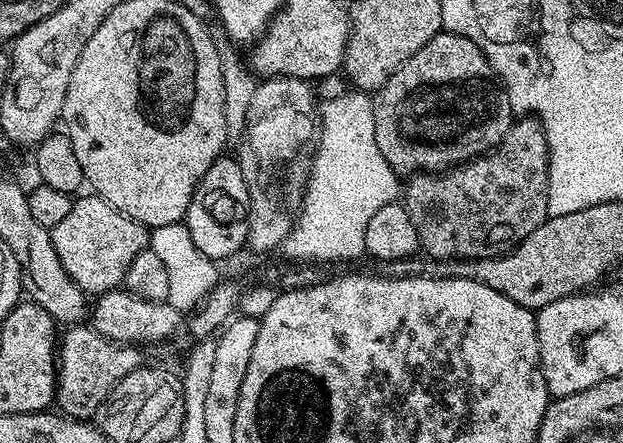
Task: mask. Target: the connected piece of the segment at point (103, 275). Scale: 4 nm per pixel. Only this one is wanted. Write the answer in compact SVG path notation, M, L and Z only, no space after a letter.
M85 194L74 198L71 213L67 213L67 217L59 221L59 225L52 227L51 234L55 253L59 253L59 261L63 263L63 269L67 269L71 281L75 281L75 285L79 285L86 296L96 297L118 290L124 284L127 269L131 269L131 261L135 261L135 257L139 257L139 253L146 251L149 246L150 228L119 213L119 209L107 205L107 201L103 201L98 195Z

